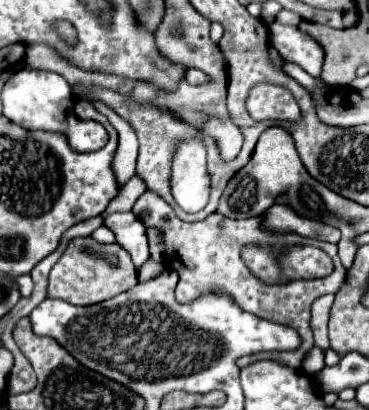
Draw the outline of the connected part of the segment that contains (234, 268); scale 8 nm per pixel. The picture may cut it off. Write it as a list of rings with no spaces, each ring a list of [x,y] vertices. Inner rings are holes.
[[[145,191],[137,199],[137,203],[133,205],[133,213],[143,221],[143,225],[157,227],[163,231],[165,265],[169,269],[175,269],[181,277],[177,291],[175,291],[175,297],[179,303],[195,301],[203,293],[227,293],[243,311],[263,317],[267,321],[279,323],[279,325],[293,327],[301,337],[301,345],[295,351],[279,351],[279,353],[273,351],[273,355],[279,357],[279,361],[283,361],[283,365],[301,367],[301,359],[313,347],[313,333],[309,327],[311,303],[321,295],[337,293],[345,281],[345,269],[337,257],[337,245],[325,243],[325,241],[313,241],[313,239],[307,239],[307,237],[301,237],[295,233],[275,235],[275,233],[263,231],[259,227],[261,217],[235,221],[235,219],[223,217],[219,213],[213,213],[203,221],[185,223],[175,215],[175,211],[157,193],[151,193],[151,191]],[[247,245],[263,245],[275,252],[280,252],[292,245],[319,247],[325,253],[329,253],[329,257],[333,259],[333,273],[319,279],[307,279],[307,281],[297,279],[297,281],[287,281],[283,285],[267,285],[267,283],[259,281],[241,259],[241,249]]]

